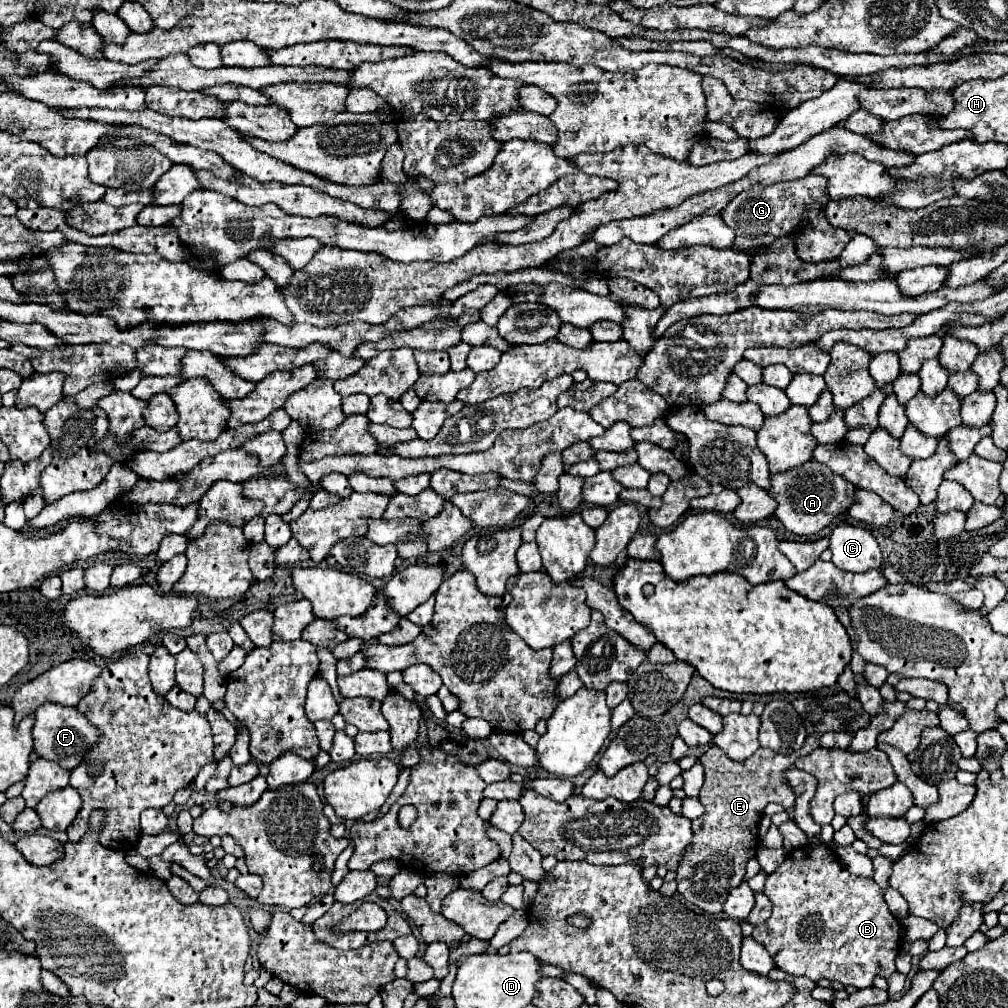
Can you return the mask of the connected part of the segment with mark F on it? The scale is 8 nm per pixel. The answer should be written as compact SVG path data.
M46 703L46 705L38 707L38 711L34 713L34 721L36 721L32 727L34 753L38 753L40 757L44 757L48 761L60 763L60 767L64 767L68 771L72 771L82 761L86 751L96 743L94 739L98 739L98 731L74 707L64 707L58 703Z

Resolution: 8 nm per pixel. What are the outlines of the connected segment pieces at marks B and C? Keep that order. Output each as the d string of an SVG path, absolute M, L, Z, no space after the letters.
M802 847L788 853L784 863L766 877L764 895L772 901L772 917L764 925L756 925L752 937L762 943L772 955L778 969L794 977L808 977L814 983L820 979L840 981L856 989L872 987L876 975L890 977L896 971L894 955L900 949L900 921L890 913L880 887L872 879L856 877L846 871L832 849Z
M838 525L830 535L832 563L846 571L868 571L882 565L882 551L872 533L856 525Z

